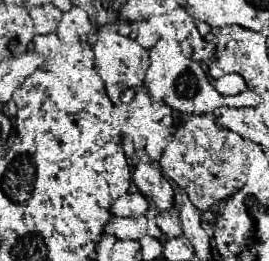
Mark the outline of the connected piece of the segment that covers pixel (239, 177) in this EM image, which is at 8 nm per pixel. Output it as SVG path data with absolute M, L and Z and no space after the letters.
M187 114L165 134L165 142L167 146L159 158L161 170L187 192L189 204L195 210L205 210L211 204L229 198L247 182L253 144L235 132L217 126L217 122L207 114Z

